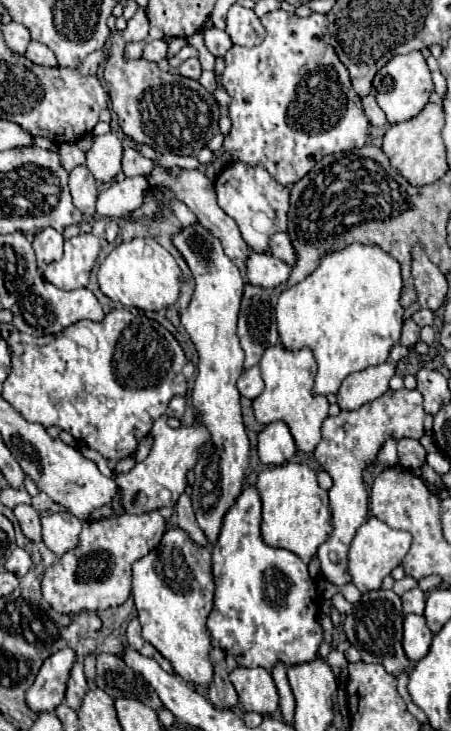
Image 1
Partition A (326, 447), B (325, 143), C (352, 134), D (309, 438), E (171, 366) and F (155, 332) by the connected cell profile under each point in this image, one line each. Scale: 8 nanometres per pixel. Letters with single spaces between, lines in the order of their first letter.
A
B C
D
E F

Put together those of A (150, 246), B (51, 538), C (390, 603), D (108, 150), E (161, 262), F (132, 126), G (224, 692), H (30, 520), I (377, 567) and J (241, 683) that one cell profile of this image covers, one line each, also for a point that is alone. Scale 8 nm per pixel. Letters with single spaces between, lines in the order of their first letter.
A E
B
C
D
F
G
H
I
J

